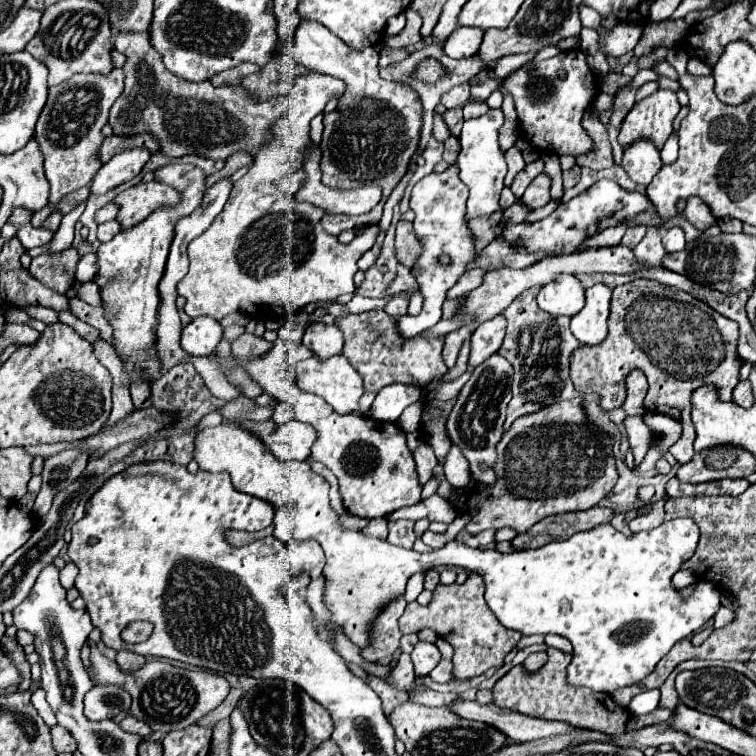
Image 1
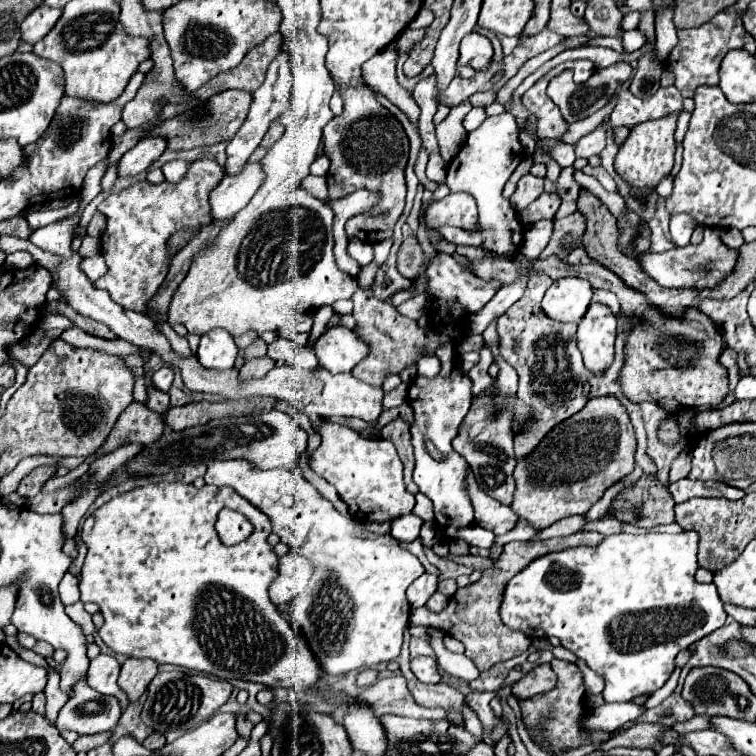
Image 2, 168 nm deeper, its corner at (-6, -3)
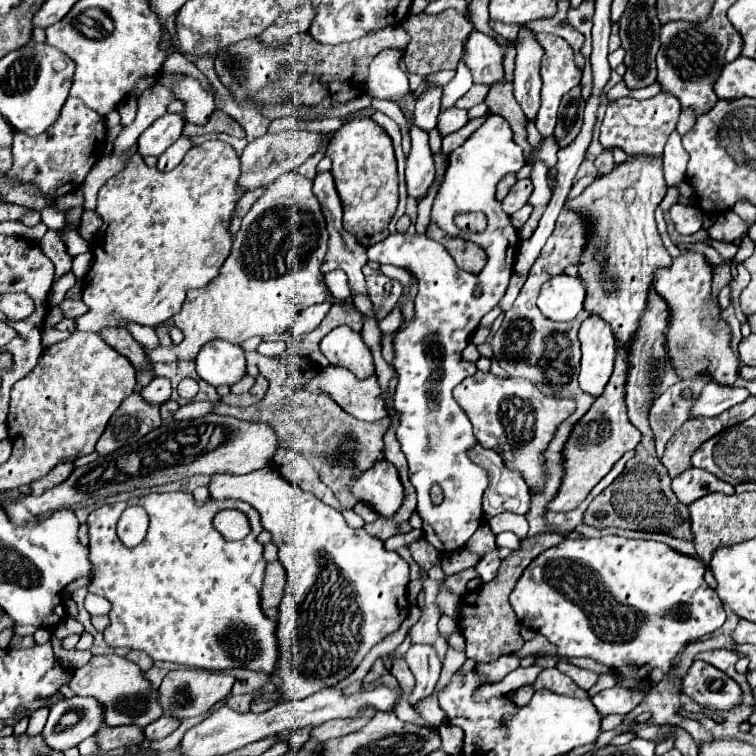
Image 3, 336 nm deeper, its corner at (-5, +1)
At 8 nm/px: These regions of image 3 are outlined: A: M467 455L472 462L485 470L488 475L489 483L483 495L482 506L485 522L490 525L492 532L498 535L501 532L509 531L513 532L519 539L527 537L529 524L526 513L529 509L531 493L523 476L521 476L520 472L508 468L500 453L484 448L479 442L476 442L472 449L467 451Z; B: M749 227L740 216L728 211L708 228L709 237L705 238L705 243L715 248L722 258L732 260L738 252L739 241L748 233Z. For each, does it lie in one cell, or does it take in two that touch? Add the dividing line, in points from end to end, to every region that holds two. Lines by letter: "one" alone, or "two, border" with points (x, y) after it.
A: two, border (525, 515), (512, 511), (503, 511), (485, 520)
B: two, border (708, 237), (723, 241), (737, 244)

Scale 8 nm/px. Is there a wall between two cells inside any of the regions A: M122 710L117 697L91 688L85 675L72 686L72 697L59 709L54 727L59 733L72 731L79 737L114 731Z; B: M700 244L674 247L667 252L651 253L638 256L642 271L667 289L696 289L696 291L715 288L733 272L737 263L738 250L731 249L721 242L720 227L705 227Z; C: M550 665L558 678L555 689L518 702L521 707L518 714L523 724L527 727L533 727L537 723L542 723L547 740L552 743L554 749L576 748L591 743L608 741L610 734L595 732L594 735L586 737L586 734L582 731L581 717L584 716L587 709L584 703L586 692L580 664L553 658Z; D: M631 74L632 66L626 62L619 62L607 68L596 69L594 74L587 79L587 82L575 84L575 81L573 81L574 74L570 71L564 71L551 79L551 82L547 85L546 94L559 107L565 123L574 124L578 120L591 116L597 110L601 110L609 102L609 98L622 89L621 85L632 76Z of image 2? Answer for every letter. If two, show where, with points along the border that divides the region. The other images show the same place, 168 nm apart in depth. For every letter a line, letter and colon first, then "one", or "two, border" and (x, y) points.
A: one
B: one
C: one
D: one

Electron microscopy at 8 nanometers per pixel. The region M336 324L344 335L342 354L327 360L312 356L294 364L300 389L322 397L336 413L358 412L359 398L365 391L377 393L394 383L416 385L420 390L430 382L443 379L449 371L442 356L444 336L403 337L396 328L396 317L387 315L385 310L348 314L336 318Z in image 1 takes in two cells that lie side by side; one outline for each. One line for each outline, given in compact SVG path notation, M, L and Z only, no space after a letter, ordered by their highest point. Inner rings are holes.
M385 310L348 314L336 318L336 324L344 335L342 354L362 378L364 392L377 393L394 383L416 385L420 390L430 382L443 379L449 371L442 356L444 336L403 337L396 328L396 317L387 315Z
M337 354L327 360L321 360L320 357L312 356L307 360L299 361L294 364L297 384L301 390L306 393L314 393L320 396L336 413L348 414L358 412L358 402L364 393L362 378L356 373L343 354Z

